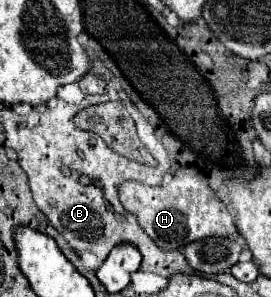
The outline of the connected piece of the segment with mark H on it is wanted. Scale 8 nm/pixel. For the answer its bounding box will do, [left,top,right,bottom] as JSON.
[118,167,238,251]

